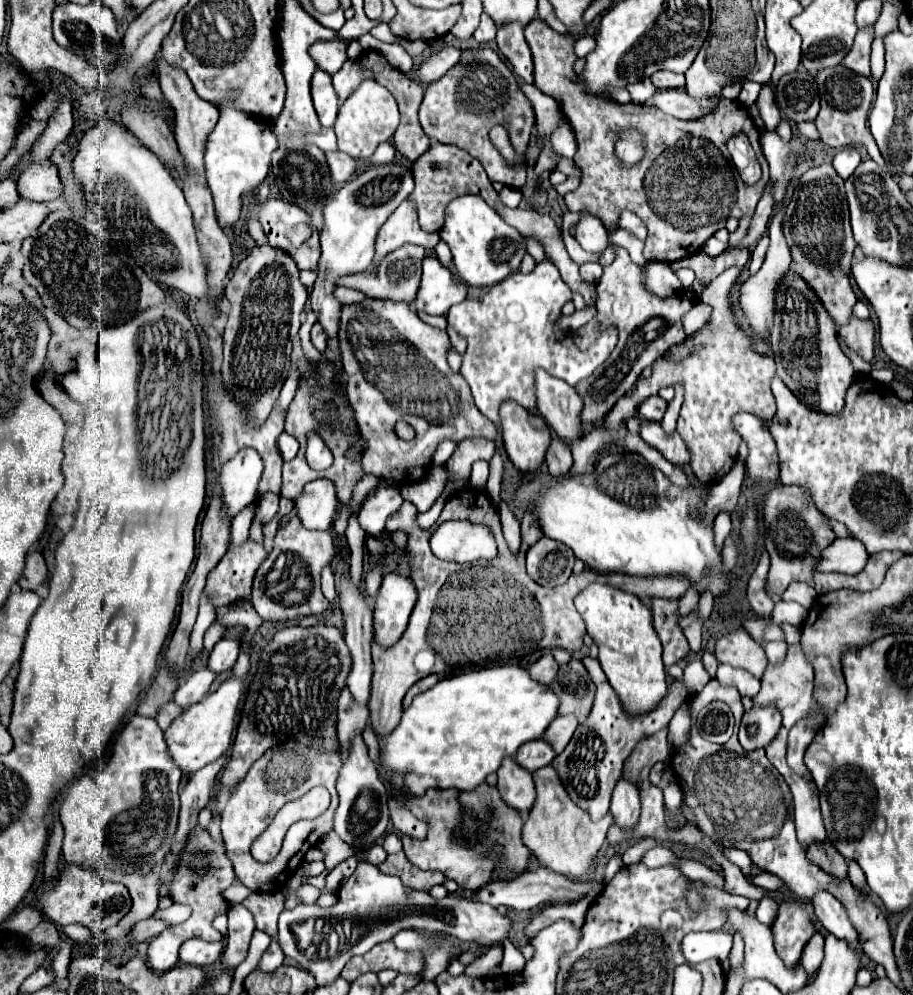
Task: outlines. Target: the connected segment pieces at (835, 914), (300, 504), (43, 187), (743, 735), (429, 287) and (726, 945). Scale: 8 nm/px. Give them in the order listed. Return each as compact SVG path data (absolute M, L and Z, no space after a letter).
M820 890L812 898L812 908L814 908L814 914L818 916L818 920L822 922L822 926L830 934L834 934L836 938L848 940L850 946L856 946L858 932L852 926L852 922L848 920L848 912L844 912L844 906L836 900L836 896Z
M318 478L304 486L304 494L296 500L298 518L308 530L332 530L332 520L338 512L336 488L330 480Z
M50 162L28 164L18 176L18 192L26 200L50 202L60 196L60 178L58 168Z
M752 706L744 712L740 722L740 744L744 750L764 748L778 734L782 716L780 710L770 706Z
M426 256L422 260L422 280L412 308L416 312L446 316L446 312L454 304L460 304L464 298L466 284L452 276L452 272L444 268L438 258Z
M692 932L684 936L682 954L688 964L700 964L704 960L718 960L724 962L732 948L732 934L730 932Z

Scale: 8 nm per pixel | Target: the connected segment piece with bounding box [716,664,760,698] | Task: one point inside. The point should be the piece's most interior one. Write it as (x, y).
(747, 685)

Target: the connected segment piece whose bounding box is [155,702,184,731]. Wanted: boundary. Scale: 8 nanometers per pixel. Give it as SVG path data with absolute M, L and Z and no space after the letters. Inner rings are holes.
M168 702L168 704L164 704L164 708L158 712L155 721L163 731L166 731L174 718L178 718L182 712L184 712L184 710L182 710L180 706L176 706L174 702Z

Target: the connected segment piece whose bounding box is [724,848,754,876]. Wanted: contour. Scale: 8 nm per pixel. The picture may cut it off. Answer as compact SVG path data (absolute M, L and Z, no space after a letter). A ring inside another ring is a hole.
M730 848L730 850L724 850L724 854L728 856L728 860L736 862L740 868L742 868L742 874L744 876L750 876L752 874L752 860L750 856L744 852L744 850L738 850L738 848Z

